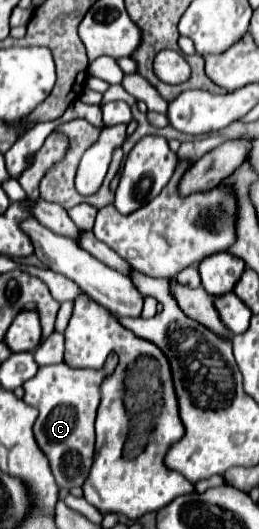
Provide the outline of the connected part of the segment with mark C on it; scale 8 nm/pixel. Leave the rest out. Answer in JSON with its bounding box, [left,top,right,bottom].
[23,363,107,487]

